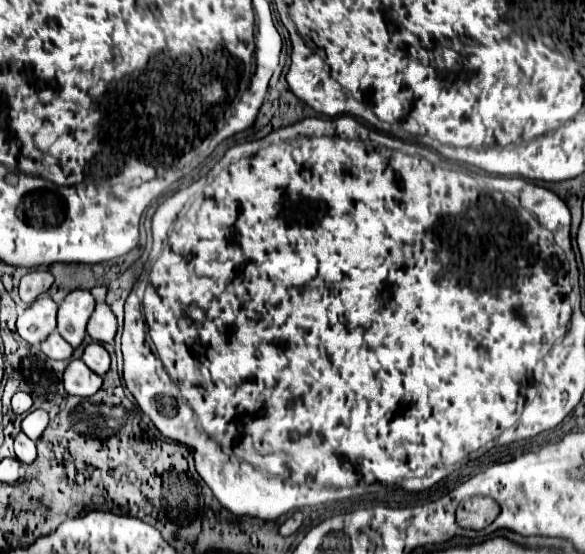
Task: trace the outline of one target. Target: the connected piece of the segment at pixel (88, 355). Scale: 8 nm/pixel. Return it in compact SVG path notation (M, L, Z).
M90 343L86 345L84 349L84 355L82 355L82 361L98 375L104 375L108 369L110 369L110 355L108 351L100 345L100 343Z

